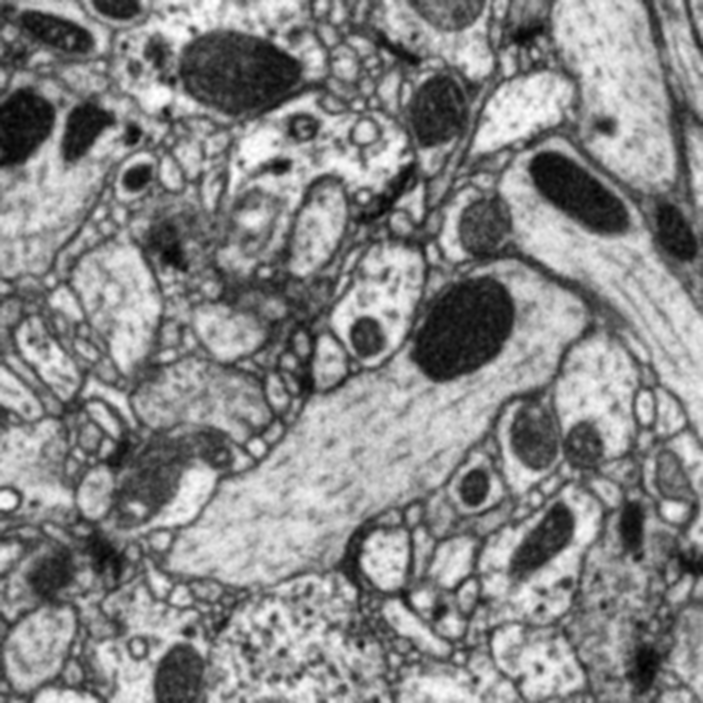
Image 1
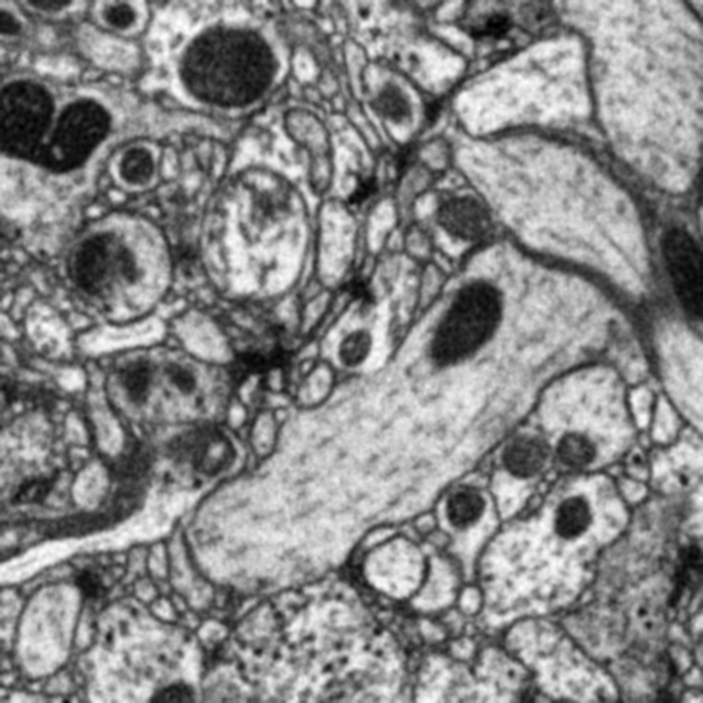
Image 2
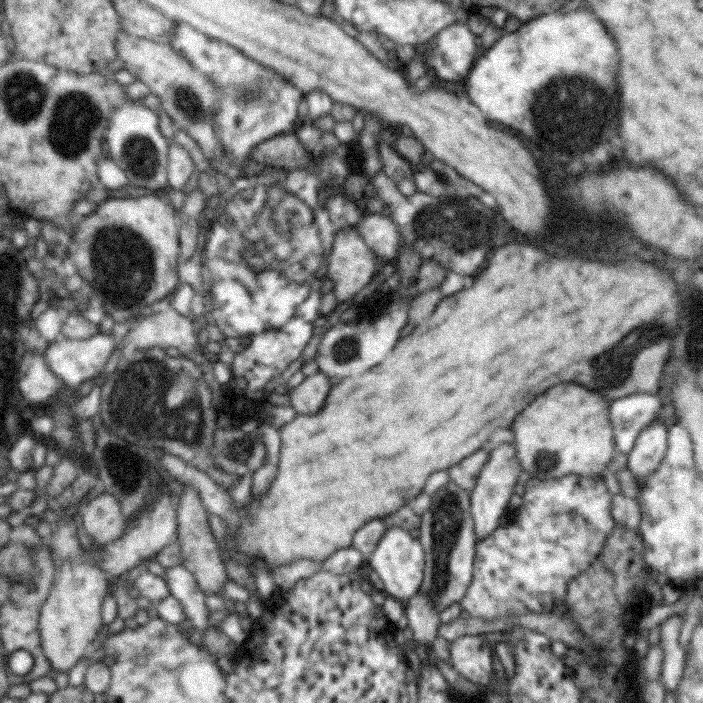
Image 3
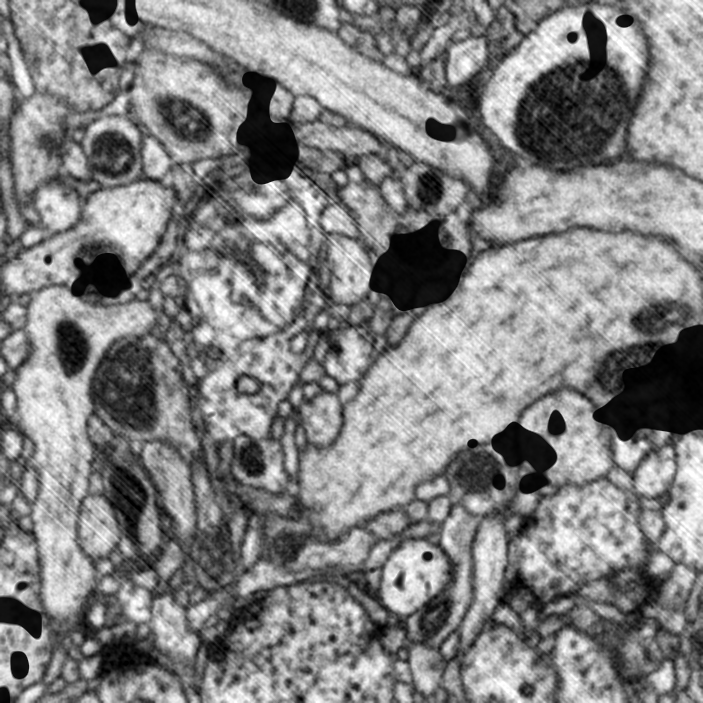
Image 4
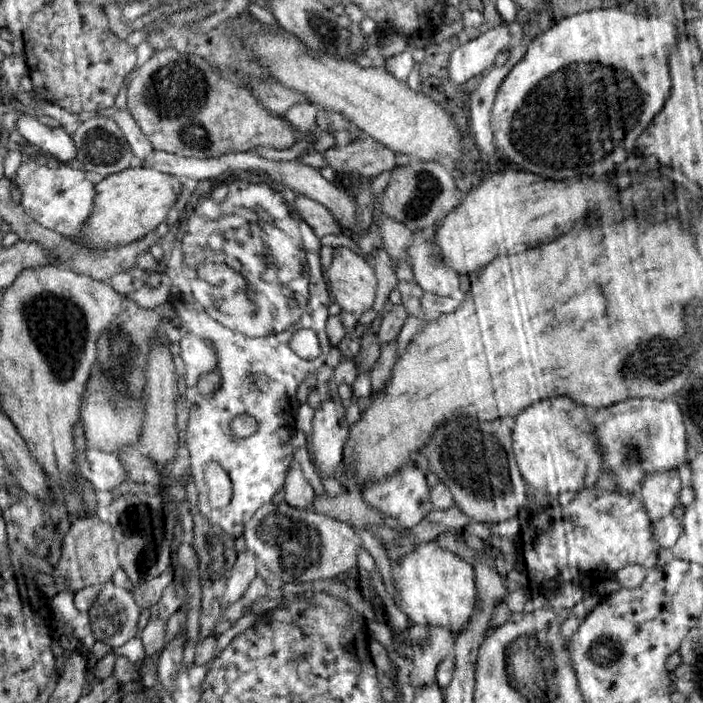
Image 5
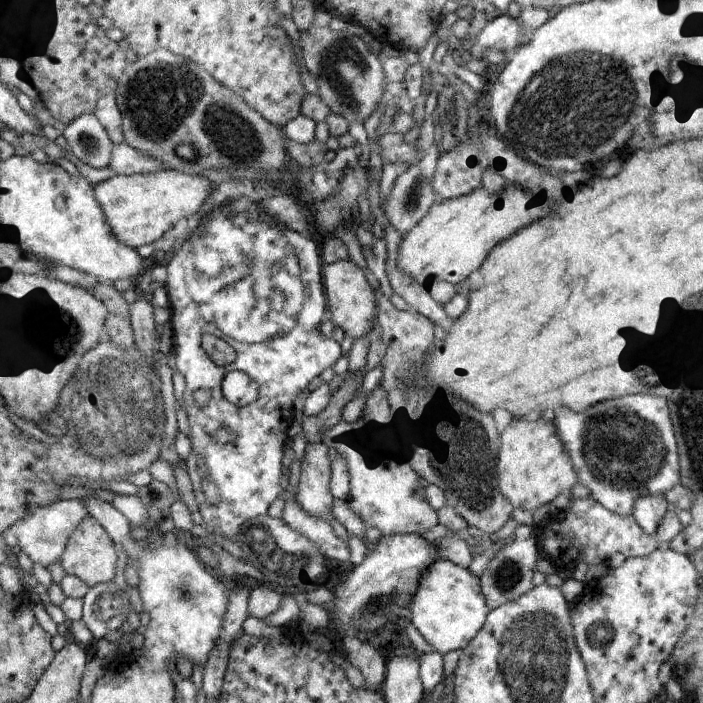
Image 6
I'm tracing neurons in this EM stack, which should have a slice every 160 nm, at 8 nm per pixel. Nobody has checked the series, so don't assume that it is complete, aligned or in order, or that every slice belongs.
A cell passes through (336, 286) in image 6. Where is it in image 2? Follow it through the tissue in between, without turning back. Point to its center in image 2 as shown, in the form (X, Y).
(337, 241)

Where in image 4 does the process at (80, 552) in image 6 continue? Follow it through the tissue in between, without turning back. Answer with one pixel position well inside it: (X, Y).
(98, 531)

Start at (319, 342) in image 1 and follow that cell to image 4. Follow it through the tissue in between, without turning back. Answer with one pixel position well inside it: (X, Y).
(323, 415)

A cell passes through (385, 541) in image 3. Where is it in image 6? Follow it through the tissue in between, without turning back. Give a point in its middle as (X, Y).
(450, 611)

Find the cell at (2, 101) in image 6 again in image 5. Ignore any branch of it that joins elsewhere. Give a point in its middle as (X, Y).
(56, 142)

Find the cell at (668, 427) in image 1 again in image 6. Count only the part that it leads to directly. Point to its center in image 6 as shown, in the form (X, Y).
(649, 512)

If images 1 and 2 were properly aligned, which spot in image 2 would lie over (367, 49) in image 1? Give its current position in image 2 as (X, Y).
(322, 36)

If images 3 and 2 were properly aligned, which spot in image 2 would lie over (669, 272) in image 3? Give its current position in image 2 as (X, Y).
(662, 254)

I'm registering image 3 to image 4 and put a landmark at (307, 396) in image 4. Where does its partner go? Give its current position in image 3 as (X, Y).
(301, 393)

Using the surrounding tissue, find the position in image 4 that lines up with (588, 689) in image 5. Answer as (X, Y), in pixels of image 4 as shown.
(584, 679)

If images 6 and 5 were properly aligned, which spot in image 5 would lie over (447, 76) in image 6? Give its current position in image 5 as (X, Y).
(446, 79)

